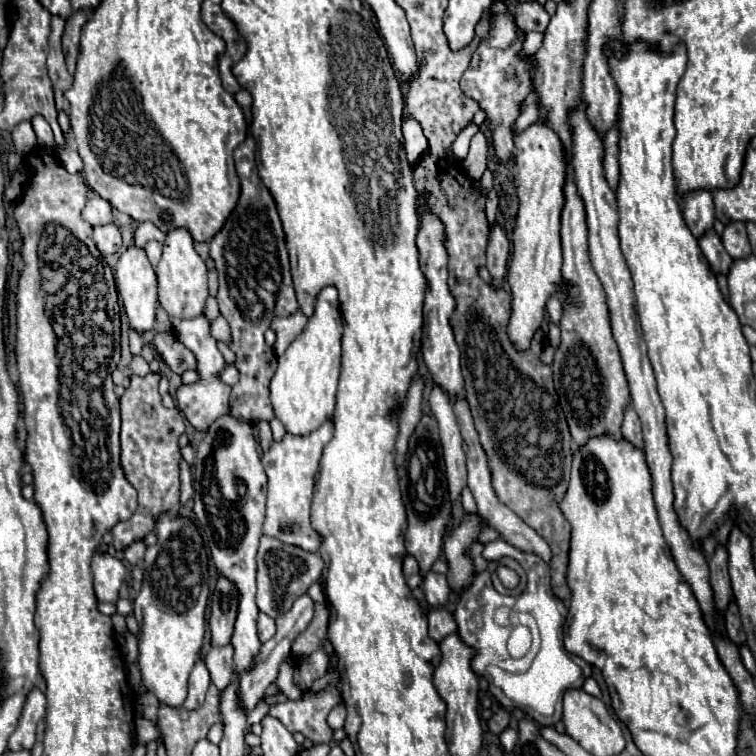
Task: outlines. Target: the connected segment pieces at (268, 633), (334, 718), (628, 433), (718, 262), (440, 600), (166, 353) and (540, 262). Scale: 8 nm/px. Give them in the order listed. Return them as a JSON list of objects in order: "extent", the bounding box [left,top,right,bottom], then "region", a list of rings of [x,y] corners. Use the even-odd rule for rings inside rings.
[{"extent":[257,613,275,643],"region":[[[259,613],[259,617],[257,617],[257,635],[259,635],[261,643],[269,641],[275,635],[275,621],[265,613]]]},{"extent":[327,704,347,730],"region":[[[343,704],[335,706],[327,716],[327,723],[331,729],[336,730],[343,728],[347,716],[346,708]]]},{"extent":[623,405,643,449],"region":[[[629,405],[627,413],[625,413],[625,421],[623,421],[623,437],[635,445],[637,449],[643,449],[643,435],[641,435],[641,421],[635,413],[635,409]]]},{"extent":[699,231,733,275],"region":[[[715,231],[705,233],[699,239],[699,247],[701,247],[701,251],[703,251],[703,255],[705,255],[705,259],[707,259],[707,263],[715,275],[727,275],[729,273],[733,259],[725,251],[725,247],[723,247],[721,239],[715,235]]]},{"extent":[421,573,451,607],"region":[[[427,573],[427,577],[423,579],[421,583],[421,589],[425,593],[425,599],[431,607],[441,607],[449,601],[449,595],[451,595],[451,587],[449,587],[449,581],[445,575],[441,573]]]},{"extent":[153,329,197,375],"region":[[[173,329],[163,331],[163,333],[155,333],[153,349],[167,363],[167,367],[177,375],[181,375],[187,369],[193,369],[193,371],[197,369],[195,355],[177,339]],[[179,361],[185,361],[185,363],[179,363]]]},{"extent":[507,115,567,349],"region":[[[541,115],[525,131],[515,133],[515,181],[519,197],[517,227],[513,233],[513,259],[509,263],[507,281],[513,295],[513,313],[509,321],[509,337],[517,349],[527,349],[533,333],[541,327],[547,299],[557,291],[561,279],[561,211],[565,205],[567,159],[559,135],[545,123]]]}]

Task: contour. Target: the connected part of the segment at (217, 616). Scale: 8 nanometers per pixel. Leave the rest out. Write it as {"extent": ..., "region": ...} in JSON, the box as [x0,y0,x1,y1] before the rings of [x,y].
{"extent":[211,577,239,645],"region":[[[227,577],[217,579],[217,587],[211,597],[211,645],[227,645],[235,629],[235,617],[239,607],[239,591]]]}

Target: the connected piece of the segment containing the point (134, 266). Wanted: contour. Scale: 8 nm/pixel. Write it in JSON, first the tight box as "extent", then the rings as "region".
{"extent":[115,245,157,333],"region":[[[131,245],[121,257],[119,263],[115,267],[115,285],[117,285],[117,293],[123,299],[123,307],[129,319],[129,325],[143,333],[153,329],[155,323],[155,305],[157,305],[157,279],[155,279],[155,269],[151,267],[145,249]]]}

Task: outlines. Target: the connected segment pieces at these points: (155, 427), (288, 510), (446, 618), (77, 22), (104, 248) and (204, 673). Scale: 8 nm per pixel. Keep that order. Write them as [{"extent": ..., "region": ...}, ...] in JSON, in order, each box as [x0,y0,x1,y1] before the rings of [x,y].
[{"extent":[111,373,185,551],"region":[[[155,373],[147,377],[133,375],[131,385],[121,397],[121,469],[139,493],[139,507],[129,521],[115,525],[111,531],[113,547],[119,551],[151,533],[159,513],[179,509],[179,437],[185,431],[185,417],[177,407],[163,407],[157,391],[159,379],[161,375]]]},{"extent":[261,419,333,553],"region":[[[327,419],[317,431],[309,435],[291,435],[285,433],[281,441],[273,441],[267,451],[261,455],[261,463],[265,465],[265,473],[269,477],[267,485],[267,517],[263,525],[263,533],[275,537],[283,543],[297,545],[305,551],[317,553],[323,537],[311,527],[311,501],[313,501],[313,485],[315,473],[319,469],[321,451],[325,443],[333,437],[333,421]]]},{"extent":[427,609,457,641],"region":[[[431,609],[427,619],[429,619],[429,637],[435,641],[441,641],[443,637],[457,633],[455,617],[447,609]]]},{"extent":[63,9,87,73],"region":[[[79,9],[67,19],[67,25],[65,25],[65,31],[63,31],[63,53],[65,53],[69,73],[75,71],[75,61],[77,61],[77,51],[79,51],[79,37],[81,37],[81,27],[85,25],[85,21],[87,21],[87,11]]]},{"extent":[93,225,121,257],"region":[[[101,225],[93,229],[93,241],[97,245],[97,249],[101,251],[103,257],[117,253],[121,247],[121,233],[117,229],[117,225]]]},{"extent":[183,659,209,709],"region":[[[199,659],[191,671],[191,677],[189,677],[189,695],[183,703],[185,709],[197,709],[199,705],[203,705],[205,701],[205,693],[207,693],[207,687],[209,687],[209,671],[205,667],[205,661]]]}]

